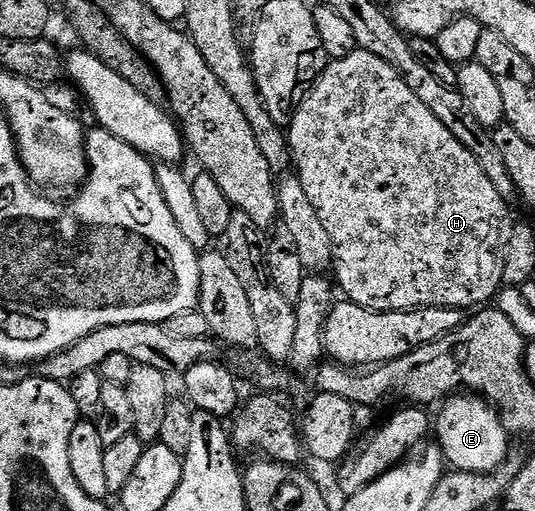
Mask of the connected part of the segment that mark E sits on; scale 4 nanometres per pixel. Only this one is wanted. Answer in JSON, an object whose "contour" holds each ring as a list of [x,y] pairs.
{"contour":[[[457,393],[443,404],[438,435],[447,462],[457,471],[494,471],[504,465],[510,454],[510,436],[500,419],[500,412],[476,393]]]}

